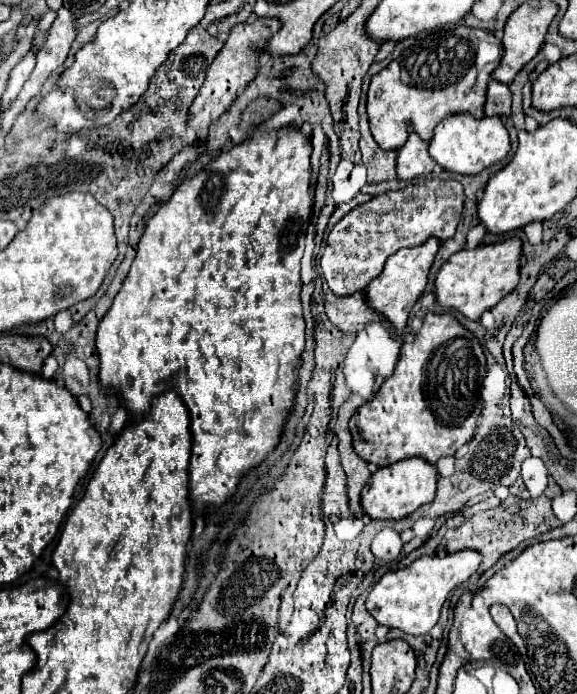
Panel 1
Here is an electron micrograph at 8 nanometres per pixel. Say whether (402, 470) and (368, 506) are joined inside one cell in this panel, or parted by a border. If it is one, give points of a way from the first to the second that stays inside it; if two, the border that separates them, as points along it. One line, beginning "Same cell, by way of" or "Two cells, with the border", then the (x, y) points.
Same cell, by way of (392, 482), (369, 497)

